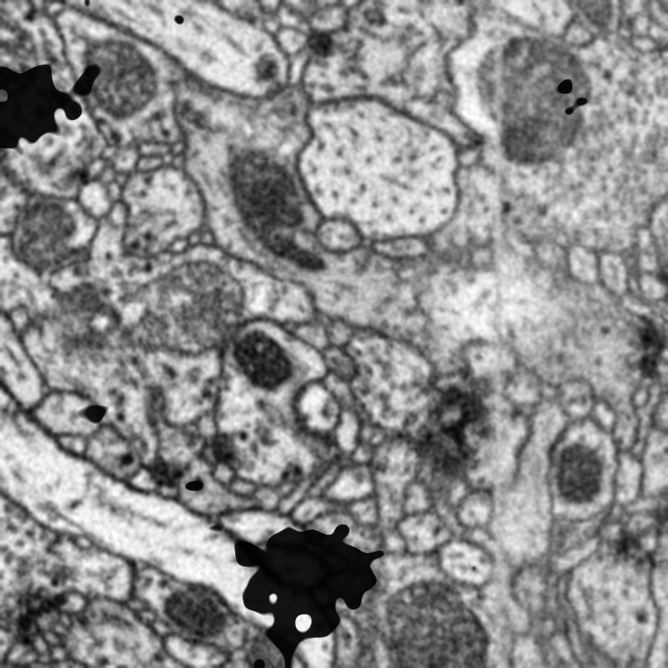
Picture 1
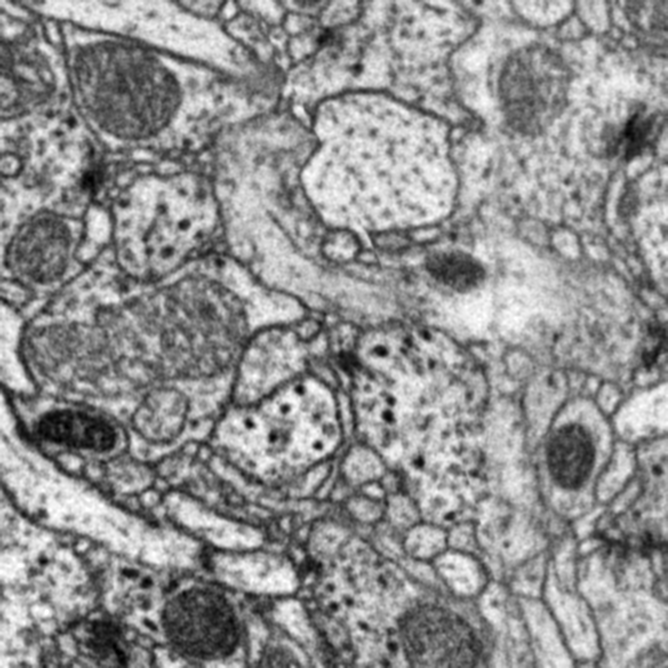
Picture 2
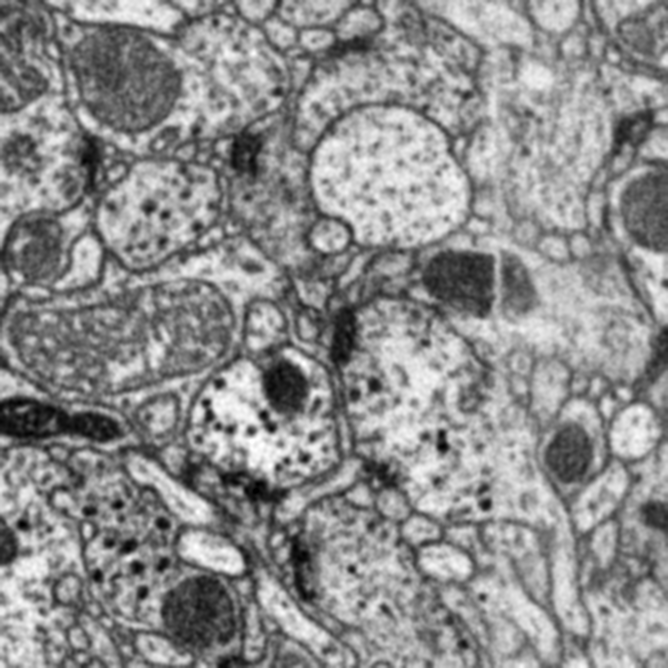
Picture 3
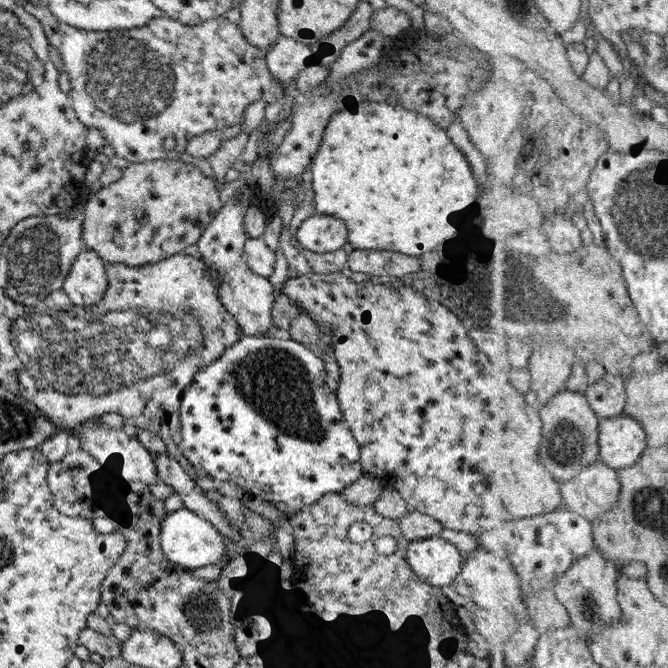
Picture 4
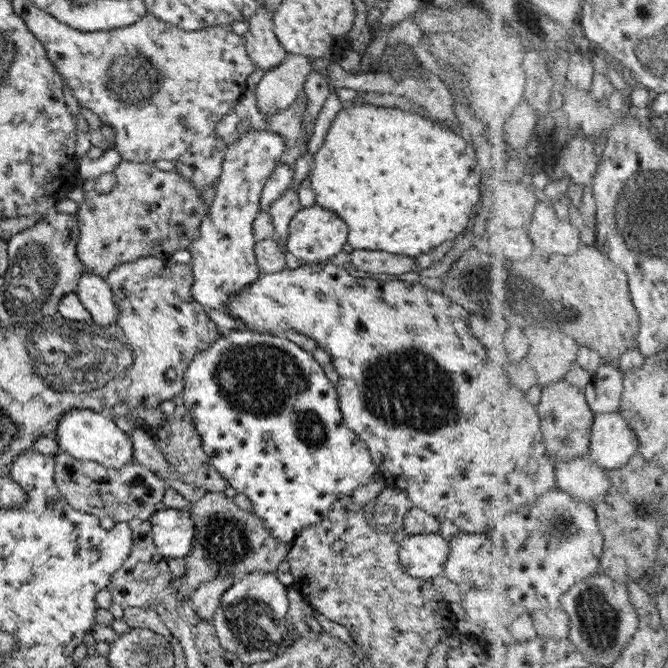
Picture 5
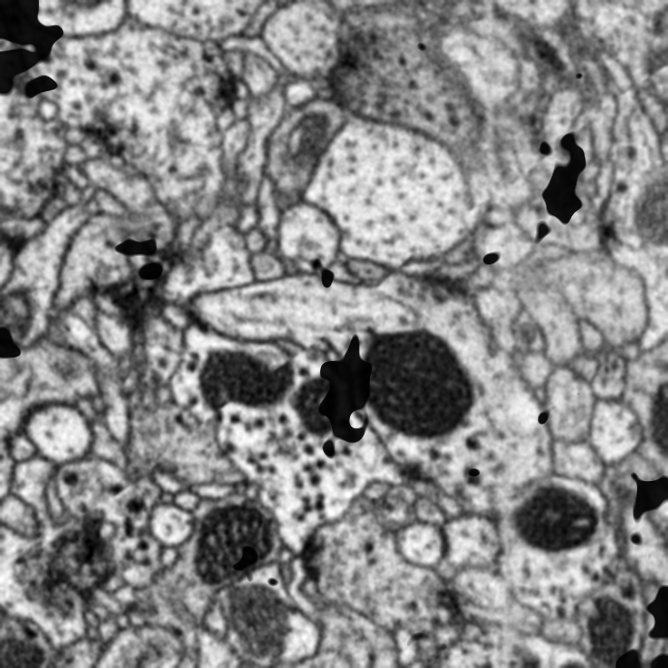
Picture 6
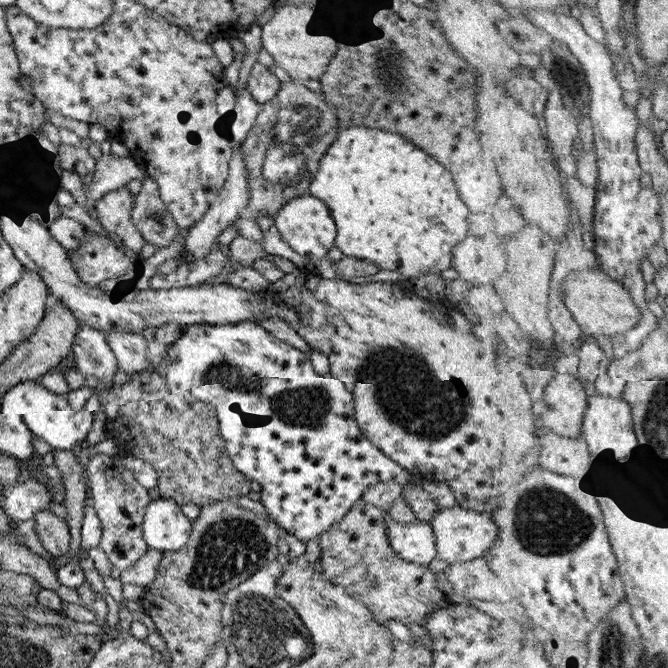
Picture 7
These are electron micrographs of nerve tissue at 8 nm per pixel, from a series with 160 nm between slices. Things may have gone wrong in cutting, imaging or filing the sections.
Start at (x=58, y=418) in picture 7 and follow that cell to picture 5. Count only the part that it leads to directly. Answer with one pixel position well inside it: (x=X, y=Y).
(x=84, y=435)

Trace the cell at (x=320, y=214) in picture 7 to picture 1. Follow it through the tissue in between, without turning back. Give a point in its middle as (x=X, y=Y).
(x=337, y=236)

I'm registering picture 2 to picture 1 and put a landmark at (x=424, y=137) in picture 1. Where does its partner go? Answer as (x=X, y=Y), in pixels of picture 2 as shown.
(x=420, y=127)

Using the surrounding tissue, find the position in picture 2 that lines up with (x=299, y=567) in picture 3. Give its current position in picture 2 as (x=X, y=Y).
(x=303, y=577)

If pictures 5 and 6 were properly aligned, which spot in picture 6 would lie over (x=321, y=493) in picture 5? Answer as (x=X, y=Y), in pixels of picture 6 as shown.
(x=329, y=487)

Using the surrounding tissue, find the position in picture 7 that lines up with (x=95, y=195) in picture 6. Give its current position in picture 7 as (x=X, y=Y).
(x=93, y=190)

